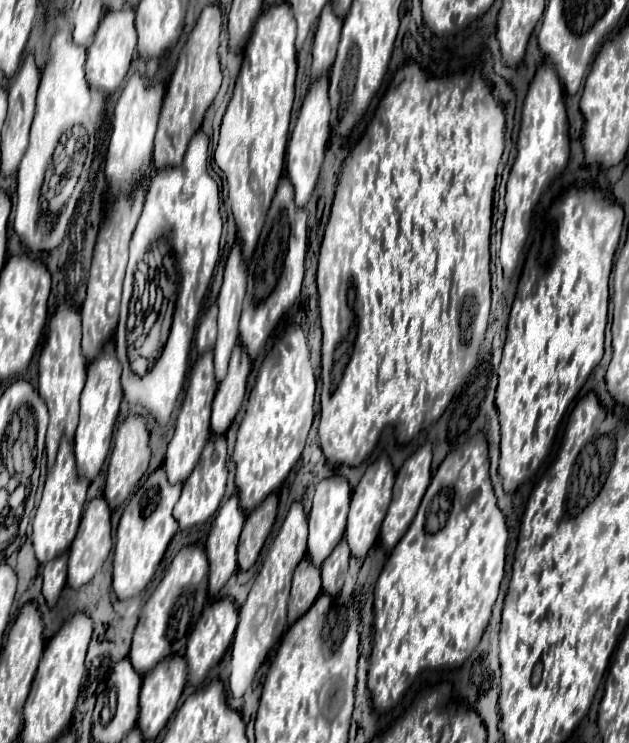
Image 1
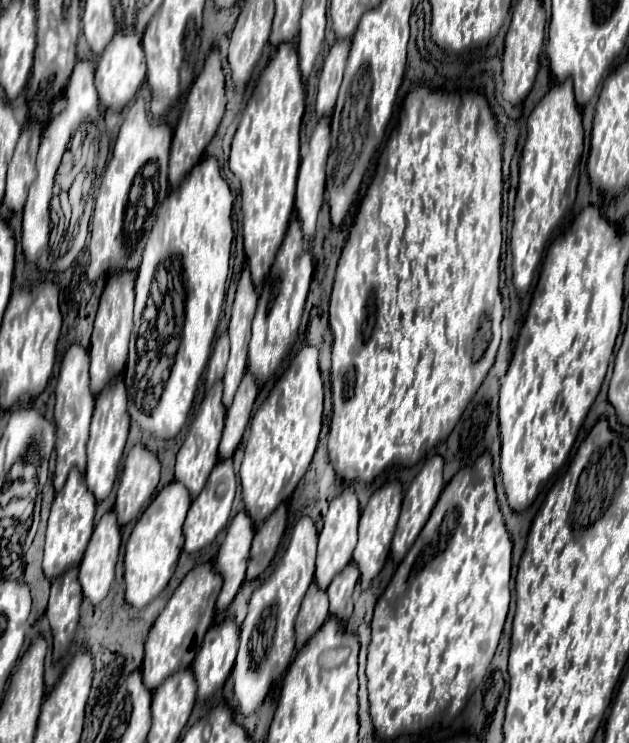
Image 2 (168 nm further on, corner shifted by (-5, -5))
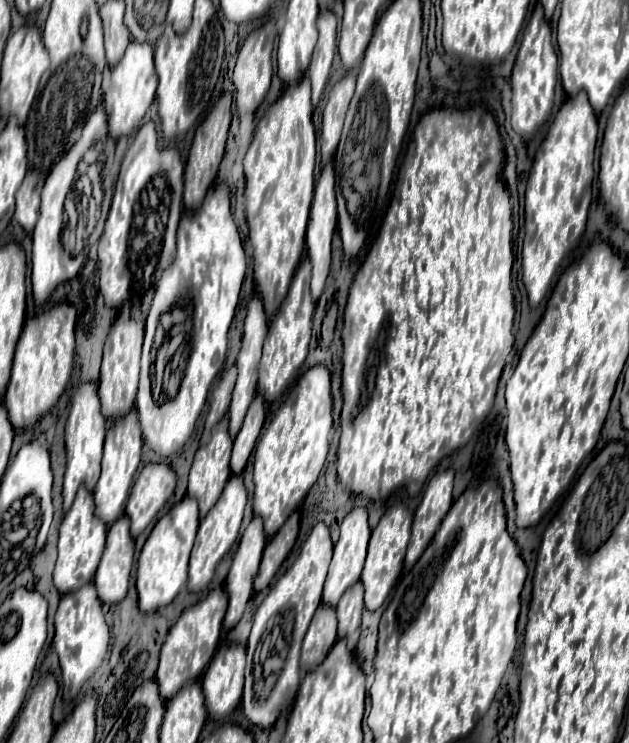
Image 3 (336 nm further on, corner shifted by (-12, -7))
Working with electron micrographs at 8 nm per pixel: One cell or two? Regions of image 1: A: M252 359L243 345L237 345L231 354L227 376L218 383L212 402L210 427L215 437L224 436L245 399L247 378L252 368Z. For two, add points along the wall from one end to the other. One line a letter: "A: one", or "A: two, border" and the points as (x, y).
A: one

